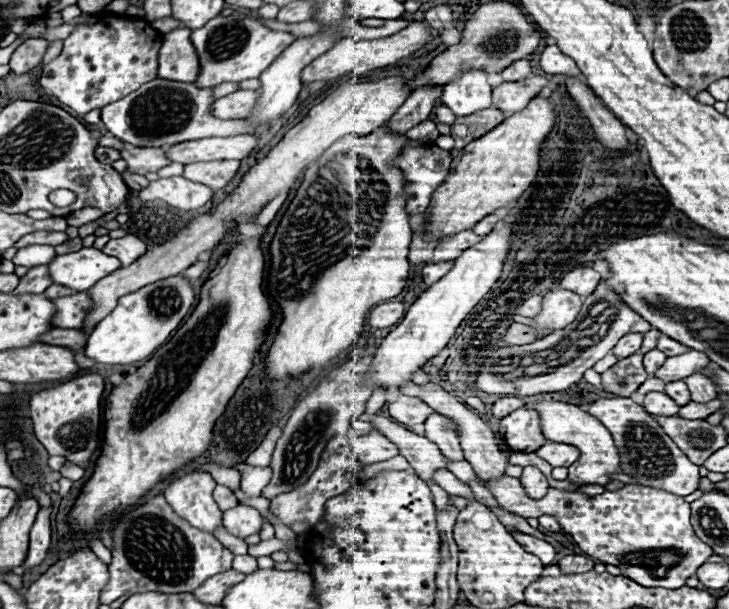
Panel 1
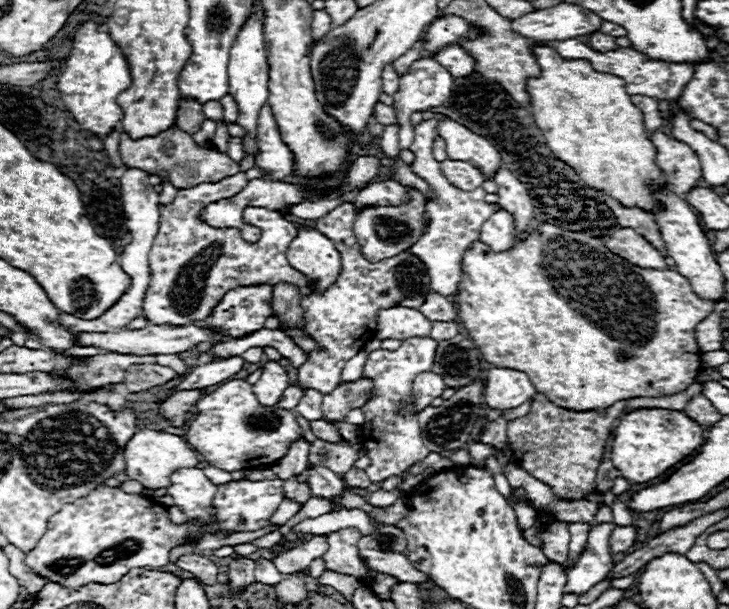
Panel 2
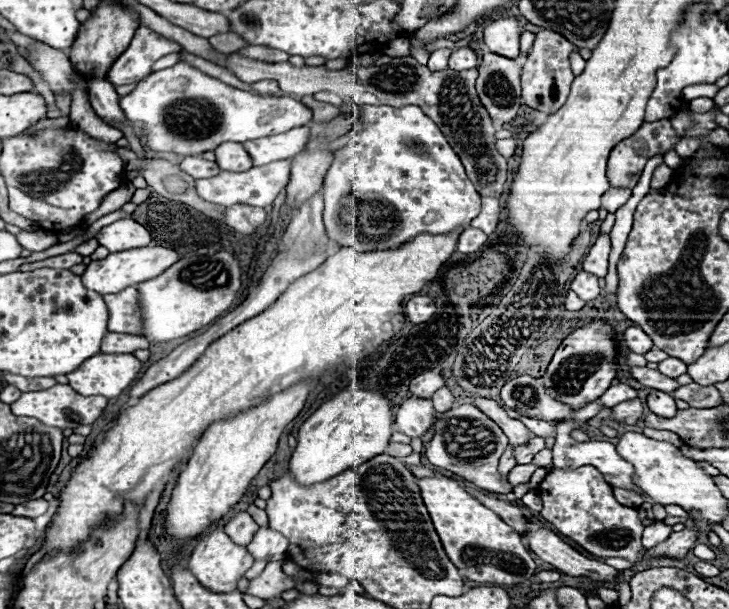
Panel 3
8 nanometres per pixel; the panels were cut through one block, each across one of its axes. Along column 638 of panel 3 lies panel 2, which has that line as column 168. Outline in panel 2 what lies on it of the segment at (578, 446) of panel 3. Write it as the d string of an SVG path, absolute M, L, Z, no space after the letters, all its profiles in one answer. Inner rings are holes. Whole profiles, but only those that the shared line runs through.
M182 468L172 474L172 486L168 494L174 498L174 504L188 516L188 520L200 520L208 524L214 516L212 498L216 486L204 476L202 468Z

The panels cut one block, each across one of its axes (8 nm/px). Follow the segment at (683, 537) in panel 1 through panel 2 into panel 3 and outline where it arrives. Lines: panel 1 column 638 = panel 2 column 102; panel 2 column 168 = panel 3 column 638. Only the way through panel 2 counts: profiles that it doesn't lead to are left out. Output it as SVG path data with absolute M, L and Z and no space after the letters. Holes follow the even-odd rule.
M580 466L576 470L550 470L544 482L538 486L544 500L542 516L556 526L556 530L572 538L578 546L600 558L628 558L638 560L642 548L640 538L644 526L638 520L636 508L628 508L616 502L612 486L594 466Z

